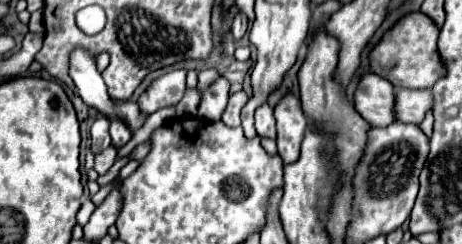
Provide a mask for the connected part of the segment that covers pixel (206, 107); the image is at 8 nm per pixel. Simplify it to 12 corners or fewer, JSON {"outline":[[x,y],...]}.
{"outline":[[218,77],[202,93],[198,119],[220,121],[230,97],[230,81]]}

